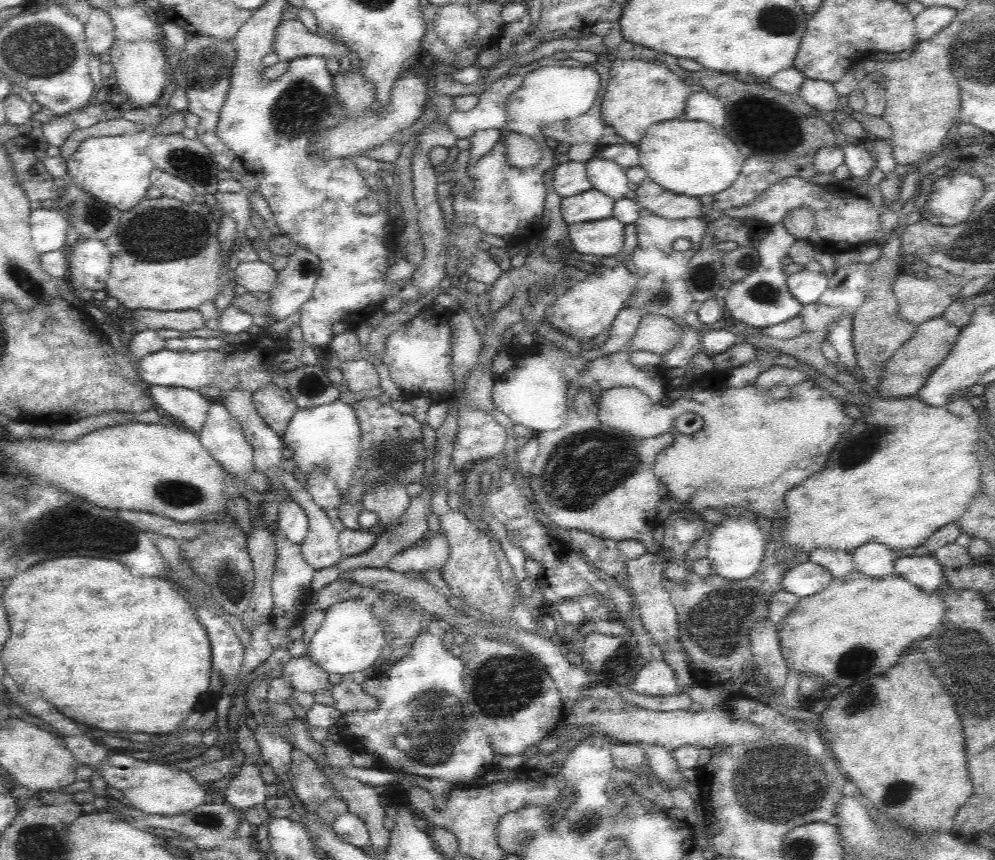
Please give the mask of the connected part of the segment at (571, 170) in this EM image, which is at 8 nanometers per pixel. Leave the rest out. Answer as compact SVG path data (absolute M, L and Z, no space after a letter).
M568 161L555 165L555 168L551 178L552 188L561 197L574 196L592 188L592 183L586 175L586 163Z

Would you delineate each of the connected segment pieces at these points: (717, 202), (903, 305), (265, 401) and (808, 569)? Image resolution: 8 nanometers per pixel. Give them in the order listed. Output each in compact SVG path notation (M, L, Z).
M814 154L800 157L798 160L777 160L766 162L760 158L748 158L745 160L743 167L737 179L724 191L719 192L716 196L701 196L704 208L714 208L714 210L728 210L728 208L740 208L750 204L752 200L760 196L764 190L768 190L772 184L776 184L780 179L787 177L800 177L814 184L832 184L838 182L833 178L832 173L820 173L814 169Z
M949 273L942 279L929 276L920 279L912 274L897 274L893 293L899 304L900 316L916 326L942 316L946 307L962 294L960 286L966 282L961 276Z
M268 382L252 394L257 413L274 432L284 436L288 422L299 409L288 389L279 388L273 382Z
M812 561L793 564L782 578L783 590L801 598L817 594L832 582L832 574Z

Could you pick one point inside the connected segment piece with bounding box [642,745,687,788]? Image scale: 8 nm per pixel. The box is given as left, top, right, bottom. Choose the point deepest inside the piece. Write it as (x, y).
(659, 759)

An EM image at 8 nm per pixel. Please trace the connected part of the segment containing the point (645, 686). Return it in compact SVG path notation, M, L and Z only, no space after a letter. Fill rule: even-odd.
M657 656L642 665L631 687L637 693L650 696L666 696L678 691L674 671L663 658Z

